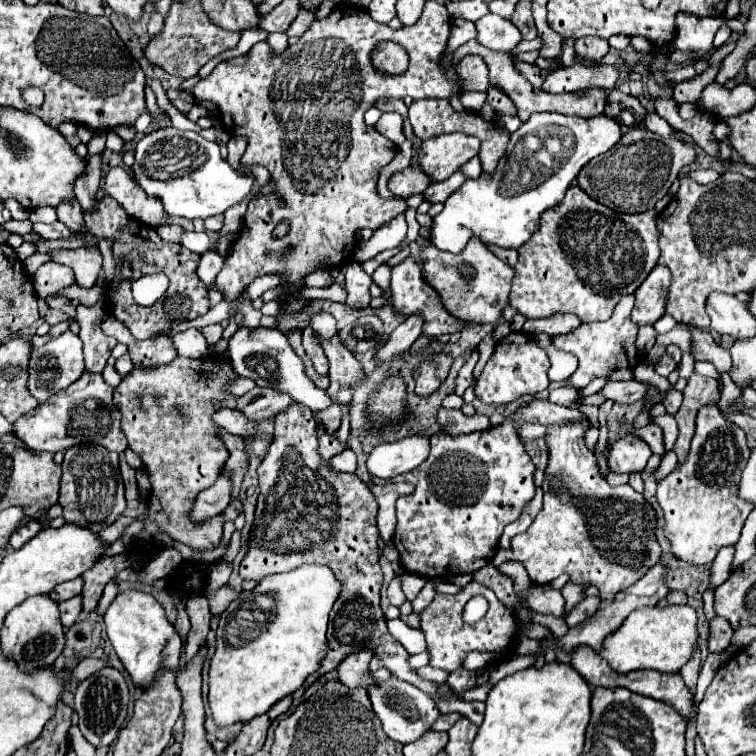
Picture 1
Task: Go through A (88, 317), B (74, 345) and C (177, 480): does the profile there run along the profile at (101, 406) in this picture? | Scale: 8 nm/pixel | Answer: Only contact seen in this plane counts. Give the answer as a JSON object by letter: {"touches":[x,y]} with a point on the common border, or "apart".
{"A":{"touches":[92,373]},"B":{"touches":[64,388]},"C":{"touches":[119,419]}}

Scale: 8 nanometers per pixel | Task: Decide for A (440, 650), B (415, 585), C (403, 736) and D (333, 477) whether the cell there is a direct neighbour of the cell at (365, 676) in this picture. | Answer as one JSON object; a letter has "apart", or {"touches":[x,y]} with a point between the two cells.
{"A":"apart","B":"apart","C":{"touches":[373,687]},"D":{"touches":[354,653]}}

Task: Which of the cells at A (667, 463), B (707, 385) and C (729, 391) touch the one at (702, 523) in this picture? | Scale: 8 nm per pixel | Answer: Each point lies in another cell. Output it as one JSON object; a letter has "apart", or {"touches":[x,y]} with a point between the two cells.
{"A":{"touches":[667,473]},"B":{"touches":[694,429]},"C":{"touches":[719,409]}}

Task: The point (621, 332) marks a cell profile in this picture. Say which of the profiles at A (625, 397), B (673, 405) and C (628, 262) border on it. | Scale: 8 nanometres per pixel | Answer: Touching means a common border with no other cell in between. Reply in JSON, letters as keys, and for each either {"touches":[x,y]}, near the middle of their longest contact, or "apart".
{"A":{"touches":[619,380]},"B":"apart","C":{"touches":[612,312]}}

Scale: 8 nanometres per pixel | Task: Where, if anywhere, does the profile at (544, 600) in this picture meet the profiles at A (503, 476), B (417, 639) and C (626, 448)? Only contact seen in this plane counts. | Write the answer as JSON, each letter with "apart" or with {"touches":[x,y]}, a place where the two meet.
{"A":"apart","B":"apart","C":"apart"}

